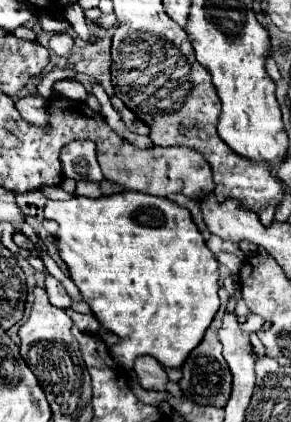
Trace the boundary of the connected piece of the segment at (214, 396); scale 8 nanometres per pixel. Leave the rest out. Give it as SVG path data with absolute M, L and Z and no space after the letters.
M220 288L220 298L222 298L222 306L214 318L214 322L210 324L210 328L206 330L202 342L190 352L188 360L184 360L182 364L182 380L178 382L180 388L184 390L184 396L190 398L192 402L196 404L212 404L212 406L226 406L228 398L230 398L230 390L232 390L232 374L230 374L230 368L222 356L222 348L220 348L220 342L218 342L218 330L220 330L220 324L222 324L222 316L226 312L226 306L228 306L228 294L224 288Z

